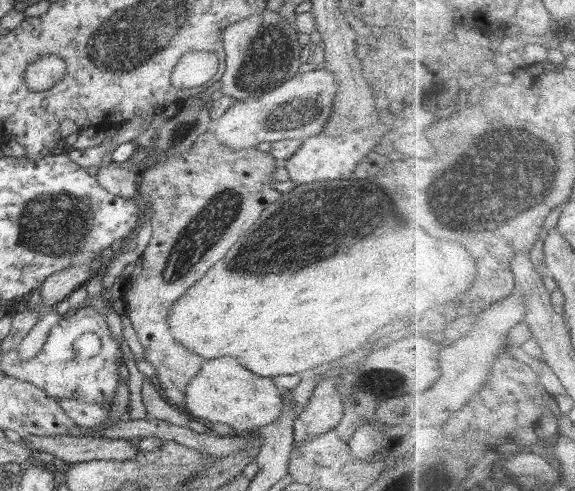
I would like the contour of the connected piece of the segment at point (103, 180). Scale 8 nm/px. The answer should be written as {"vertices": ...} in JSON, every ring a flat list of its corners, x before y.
{"vertices":[[110,162,104,168,100,168,95,178,110,194,126,199,138,197,136,180,139,179,139,173,122,168,119,163]]}

